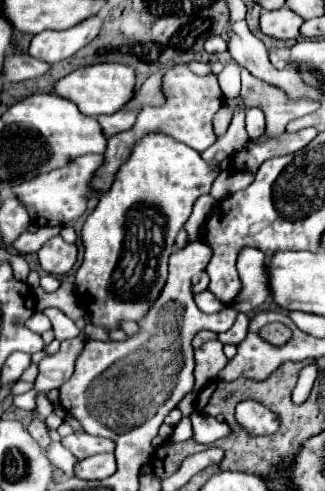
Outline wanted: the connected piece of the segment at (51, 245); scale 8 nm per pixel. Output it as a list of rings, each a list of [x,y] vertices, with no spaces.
[[[61,235],[51,237],[41,249],[39,249],[39,263],[47,273],[53,275],[65,275],[73,263],[77,261],[77,247],[69,245],[61,239]]]

